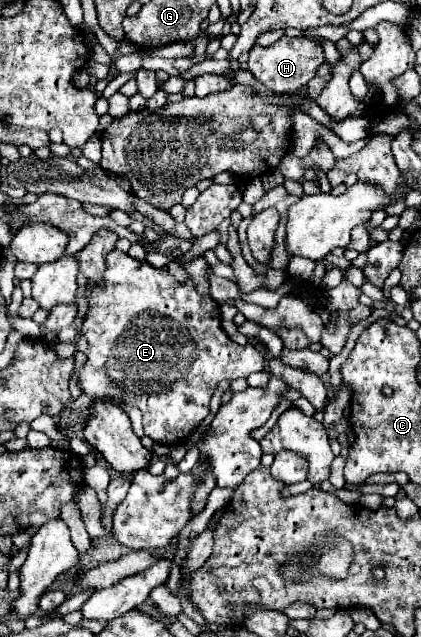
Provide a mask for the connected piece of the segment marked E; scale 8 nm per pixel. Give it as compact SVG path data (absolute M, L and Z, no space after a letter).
M112 250L106 256L106 276L104 276L104 288L96 288L90 296L90 306L88 306L88 318L84 320L80 332L88 342L88 354L86 354L86 364L82 366L82 370L78 370L78 386L82 390L82 394L90 396L90 398L102 398L102 396L110 396L116 402L124 402L130 406L138 406L142 410L144 416L144 434L150 436L154 442L158 444L166 444L166 446L176 446L176 444L184 444L190 436L190 432L208 416L210 412L210 398L216 390L216 386L222 380L234 380L234 378L248 378L252 372L260 372L266 366L266 358L264 354L254 346L254 344L246 344L240 346L236 342L232 342L220 326L220 306L210 298L210 296L202 296L196 292L194 280L188 278L184 284L178 282L166 268L154 268L148 262L140 262L130 258L128 254L120 252L120 250Z

